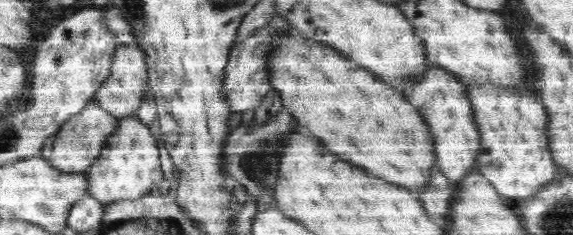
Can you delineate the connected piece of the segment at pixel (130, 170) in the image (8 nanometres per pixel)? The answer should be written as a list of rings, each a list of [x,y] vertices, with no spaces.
[[[138,116],[122,118],[118,131],[108,139],[108,145],[100,153],[98,161],[88,169],[91,175],[88,195],[96,196],[96,199],[108,204],[121,200],[136,201],[148,193],[157,192],[158,185],[164,181],[159,145],[151,126]]]

